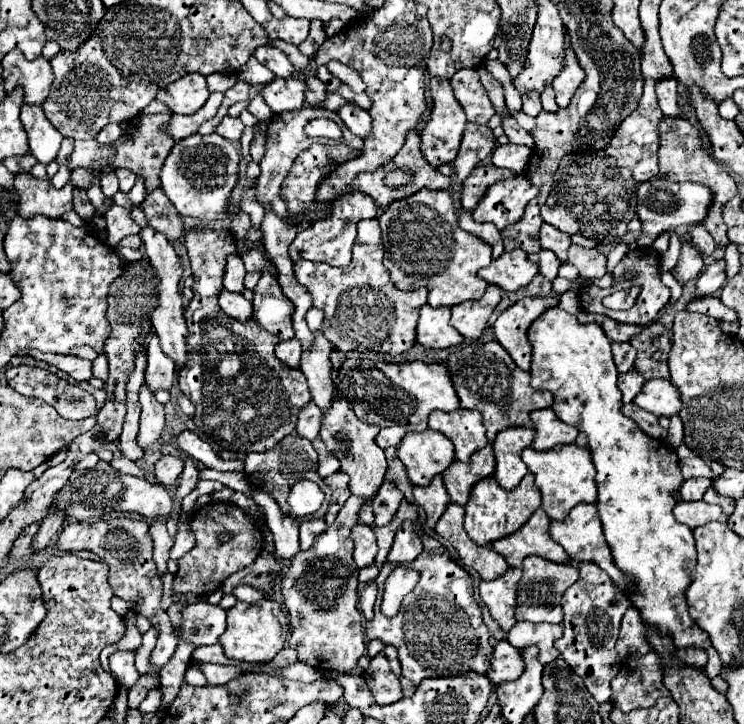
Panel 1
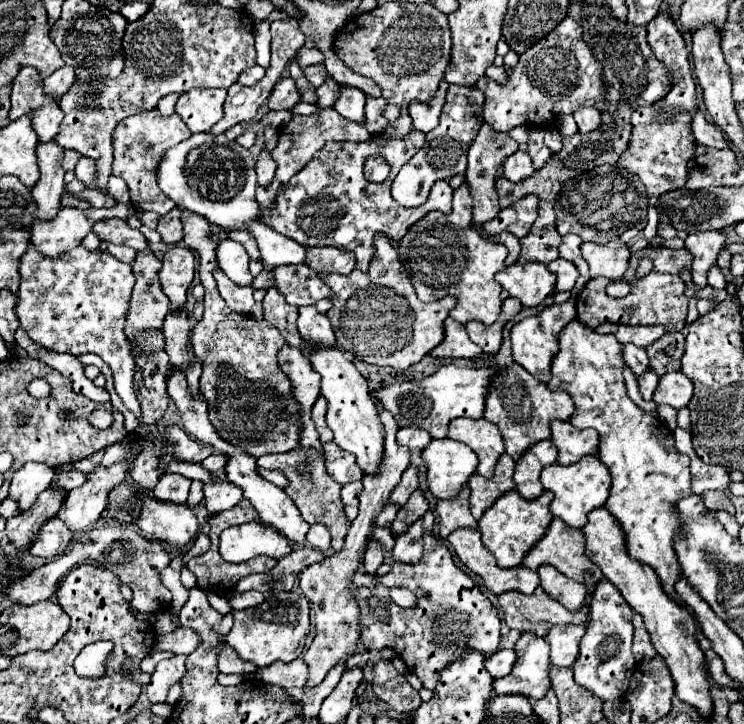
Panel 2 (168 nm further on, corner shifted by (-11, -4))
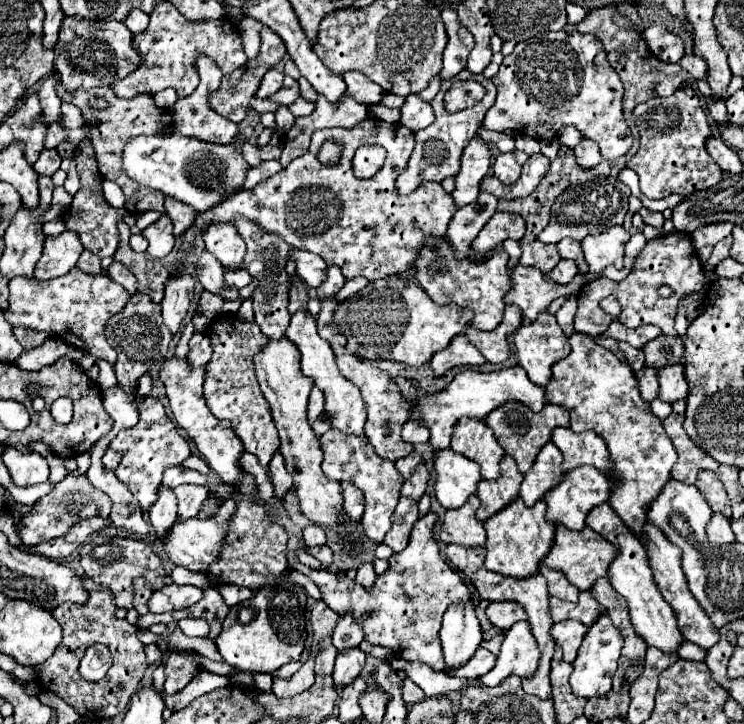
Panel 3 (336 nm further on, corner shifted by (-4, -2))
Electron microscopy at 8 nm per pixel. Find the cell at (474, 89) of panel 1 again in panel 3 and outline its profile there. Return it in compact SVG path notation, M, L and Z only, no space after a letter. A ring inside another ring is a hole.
M571 23L561 31L519 41L491 81L497 87L497 99L483 121L483 127L491 131L517 131L535 139L553 139L563 125L573 125L599 143L607 161L631 149L633 139L621 113L623 85L619 75L607 63L601 41L593 39L591 33L579 33Z

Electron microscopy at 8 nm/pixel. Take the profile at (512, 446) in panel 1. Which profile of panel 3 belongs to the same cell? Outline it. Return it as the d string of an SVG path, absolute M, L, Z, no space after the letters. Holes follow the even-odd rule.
M549 441L537 455L533 467L525 473L519 497L525 505L533 505L537 499L543 499L543 493L561 481L561 451Z

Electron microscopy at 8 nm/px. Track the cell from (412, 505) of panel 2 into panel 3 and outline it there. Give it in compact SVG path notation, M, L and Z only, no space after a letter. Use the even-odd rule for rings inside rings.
M419 465L417 471L409 479L405 479L403 489L401 489L401 495L419 501L423 497L425 489L427 489L427 481L429 481L429 473L427 473L425 465Z

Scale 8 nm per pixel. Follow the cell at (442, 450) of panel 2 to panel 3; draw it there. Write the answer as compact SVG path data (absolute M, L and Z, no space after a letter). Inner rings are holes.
M451 447L435 451L435 497L445 509L461 507L471 493L475 493L477 483L481 481L481 473L477 463L465 459L465 455L457 455Z

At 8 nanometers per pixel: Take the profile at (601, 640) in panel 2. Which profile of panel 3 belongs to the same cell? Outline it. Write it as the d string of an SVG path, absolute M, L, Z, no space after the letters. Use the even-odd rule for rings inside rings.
M605 611L605 615L601 615L601 619L597 619L597 623L593 623L593 627L589 627L577 659L573 661L573 673L571 673L571 689L575 695L579 697L601 697L605 693L611 691L611 681L613 681L613 673L617 671L617 659L619 659L619 651L623 647L623 635L621 631L617 631L617 627L613 627L609 613Z

